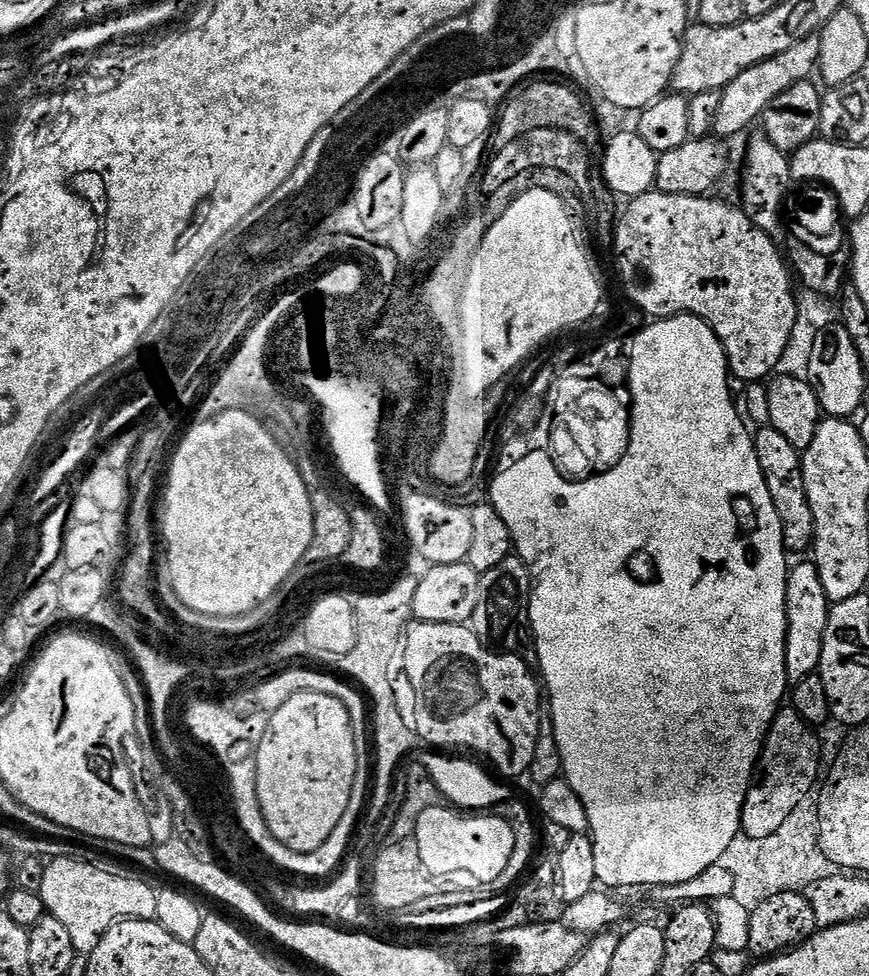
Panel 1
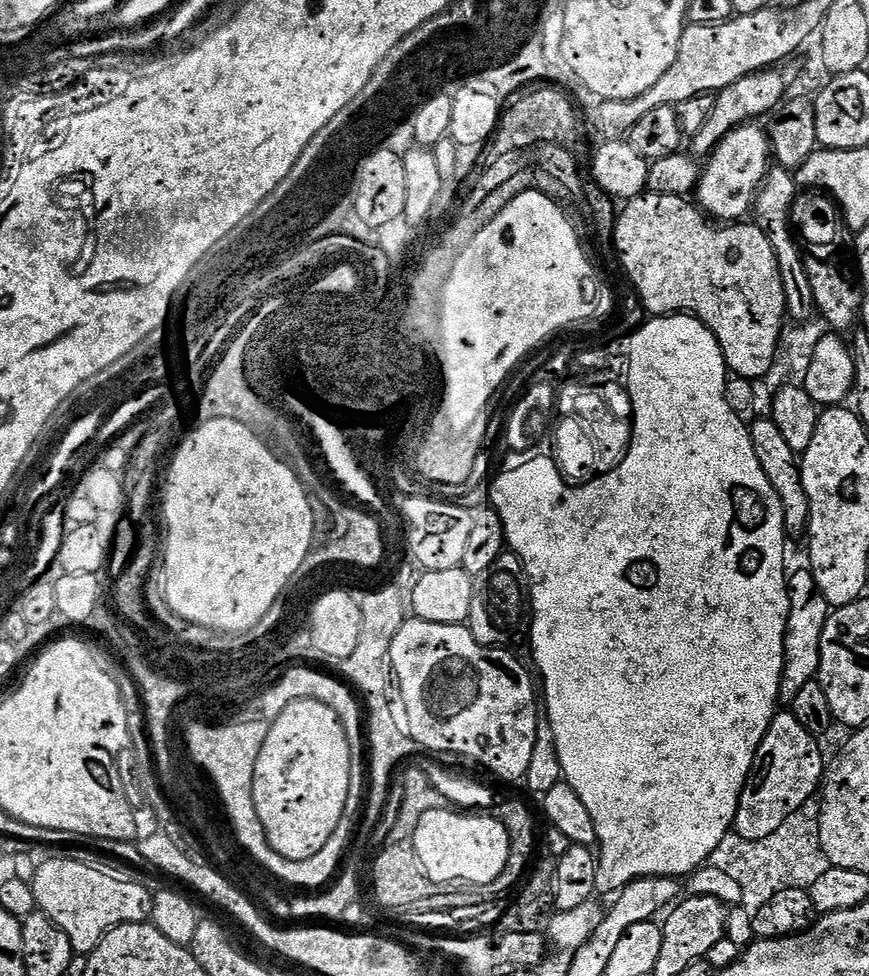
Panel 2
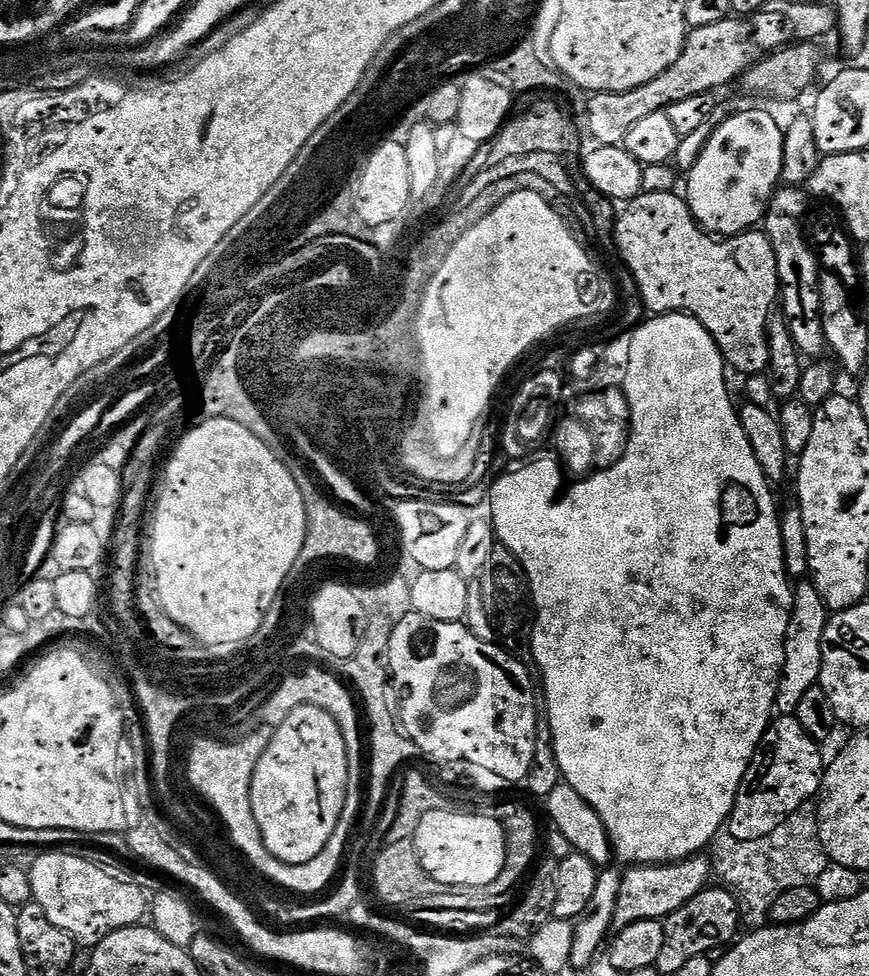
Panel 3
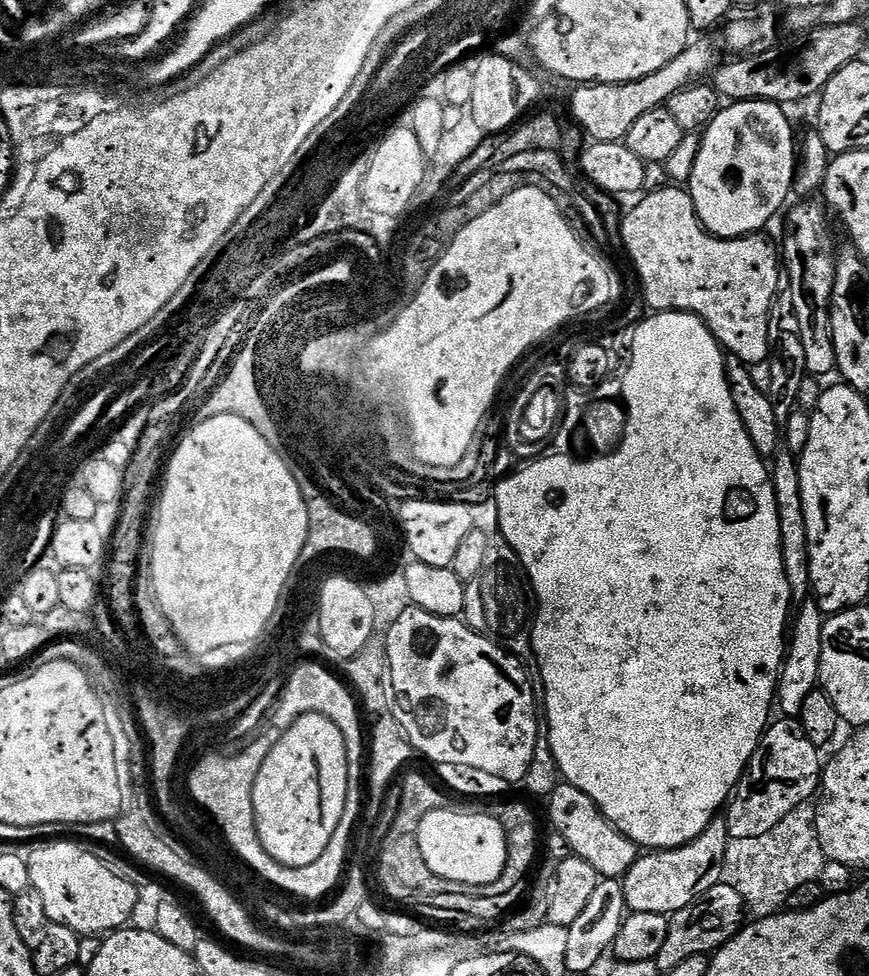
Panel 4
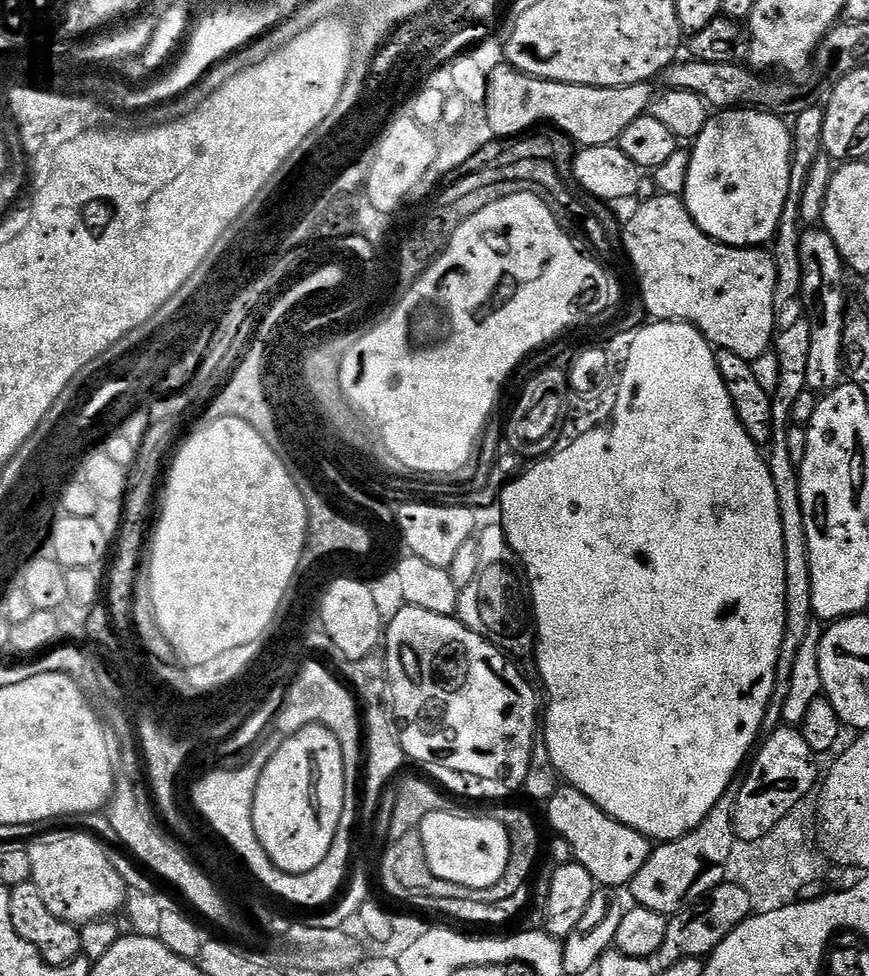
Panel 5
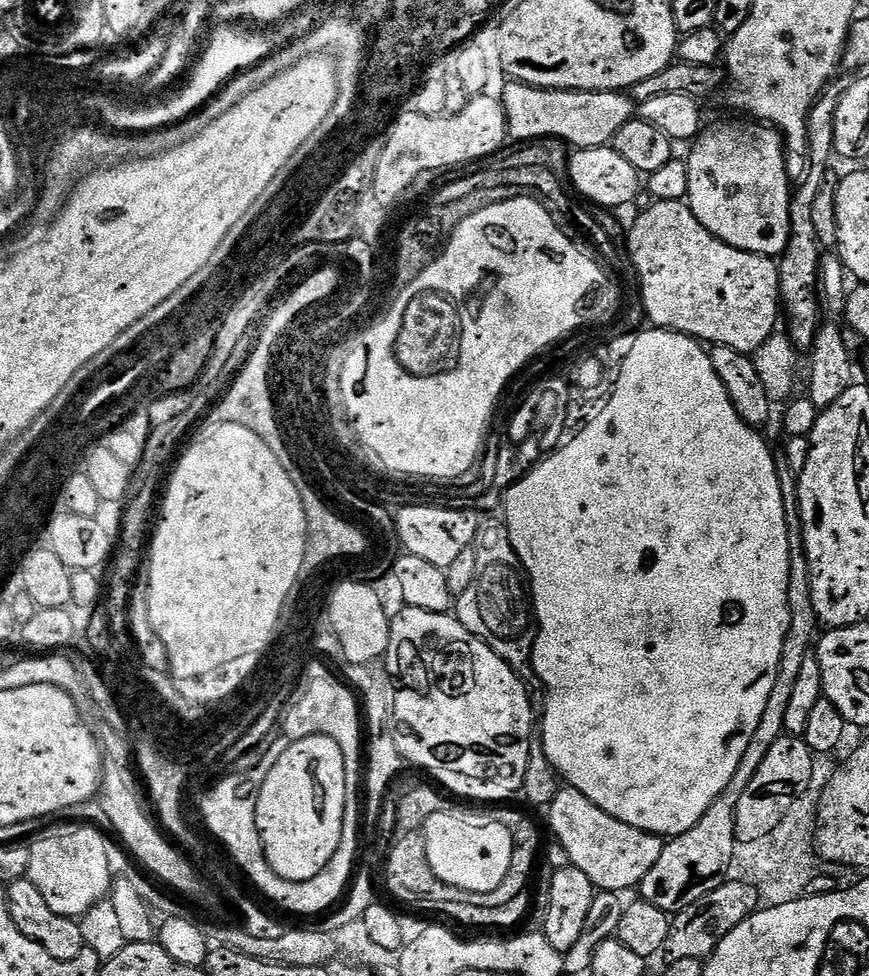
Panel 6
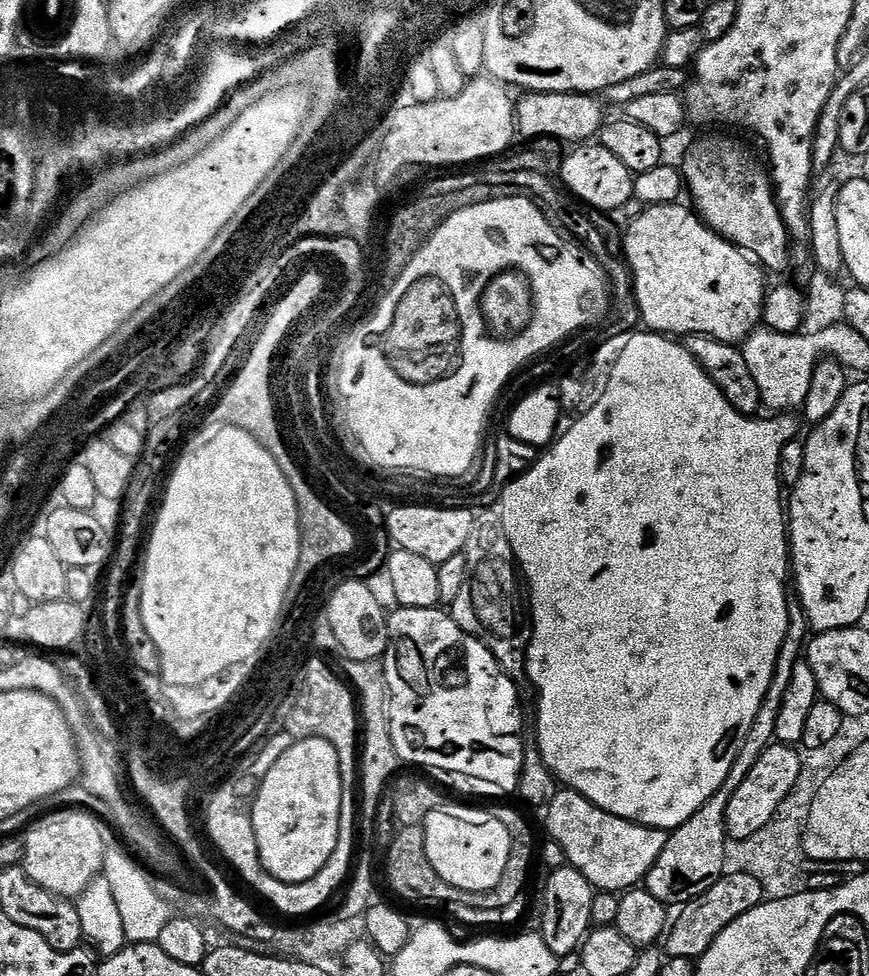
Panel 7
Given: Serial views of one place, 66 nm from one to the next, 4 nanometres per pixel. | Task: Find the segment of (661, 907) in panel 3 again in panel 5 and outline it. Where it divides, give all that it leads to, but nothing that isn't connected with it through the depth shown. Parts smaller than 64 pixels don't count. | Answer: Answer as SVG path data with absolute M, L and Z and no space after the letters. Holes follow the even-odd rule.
M733 782L699 826L677 840L665 840L653 847L650 858L646 858L646 866L634 874L630 885L632 896L636 899L633 901L639 907L649 908L671 918L719 884L725 883L726 864L731 848L737 842L732 819L739 792L740 784Z

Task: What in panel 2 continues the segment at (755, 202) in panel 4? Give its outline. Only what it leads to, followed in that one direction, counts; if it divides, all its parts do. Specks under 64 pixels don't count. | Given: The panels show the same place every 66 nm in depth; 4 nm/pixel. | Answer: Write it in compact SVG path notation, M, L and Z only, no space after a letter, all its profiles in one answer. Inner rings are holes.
M749 122L730 131L712 150L707 166L701 171L696 191L699 207L713 219L736 222L751 211L760 184L767 176L772 160L771 141L767 131Z

